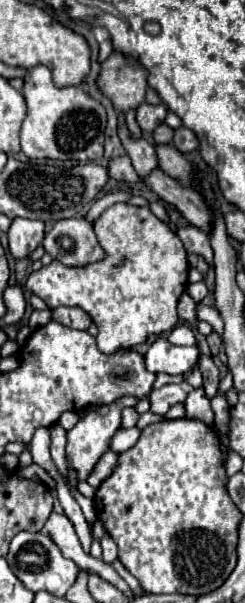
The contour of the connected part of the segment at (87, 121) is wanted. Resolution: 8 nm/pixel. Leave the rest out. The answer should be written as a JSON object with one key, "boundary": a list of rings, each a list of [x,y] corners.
{"boundary":[[[38,64],[28,70],[24,78],[24,100],[28,106],[26,120],[20,128],[22,152],[32,158],[54,158],[54,160],[78,160],[90,162],[100,160],[104,154],[104,128],[106,110],[80,88],[58,88],[52,82],[52,74],[46,66]]]}

